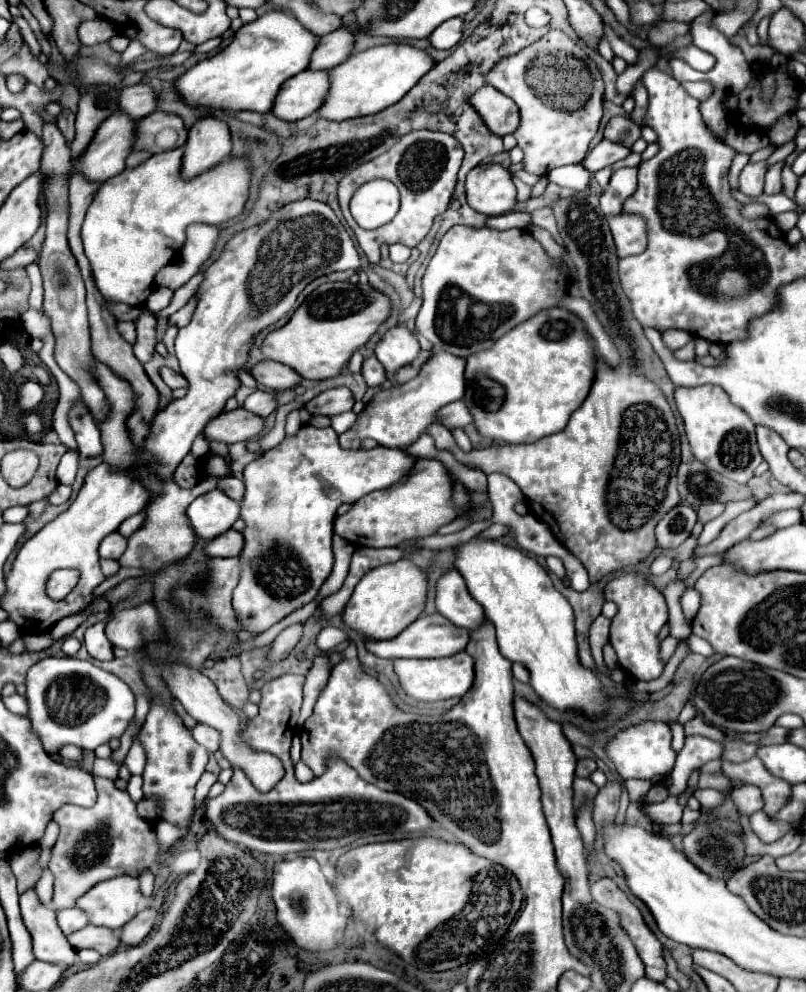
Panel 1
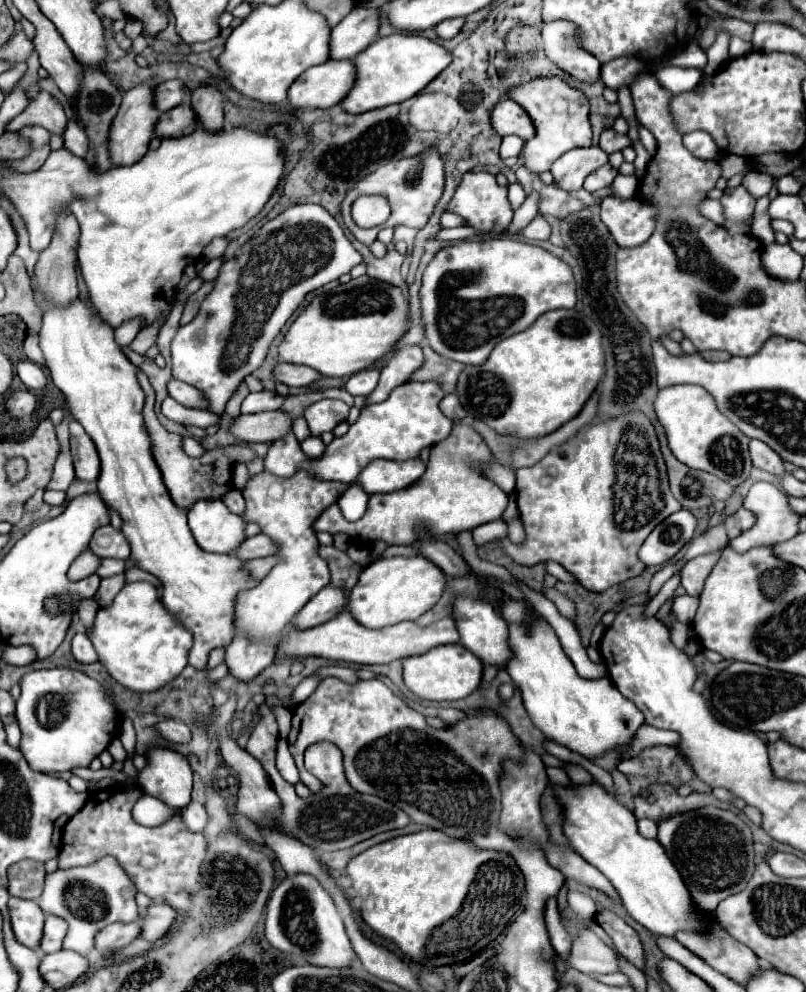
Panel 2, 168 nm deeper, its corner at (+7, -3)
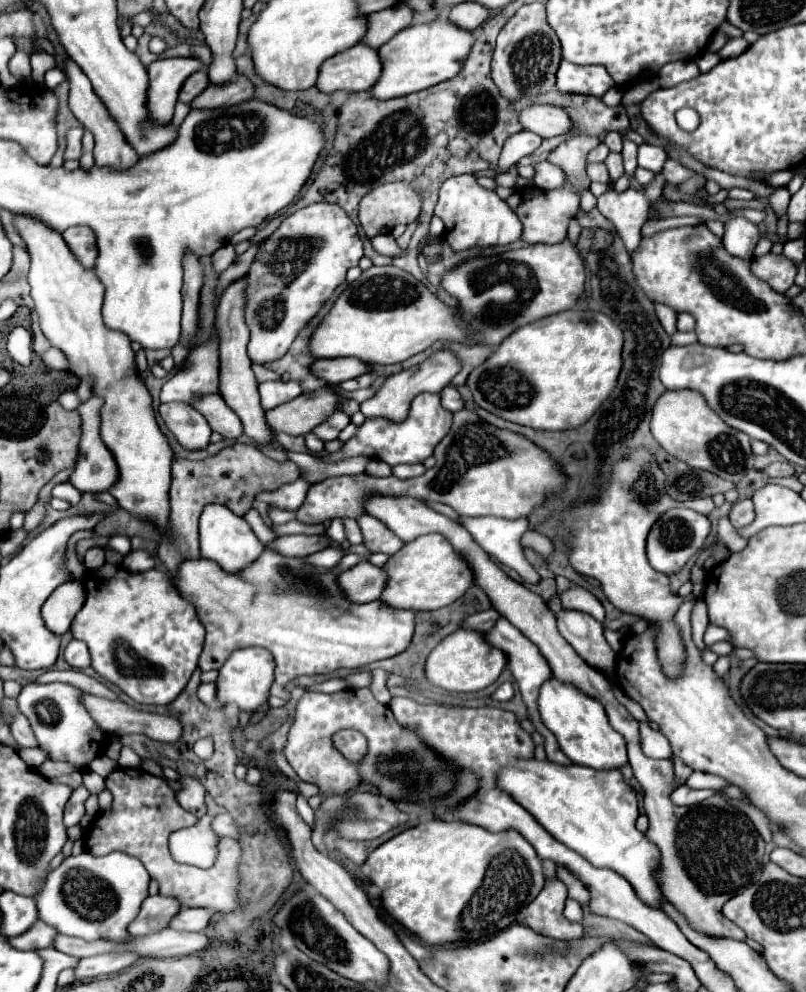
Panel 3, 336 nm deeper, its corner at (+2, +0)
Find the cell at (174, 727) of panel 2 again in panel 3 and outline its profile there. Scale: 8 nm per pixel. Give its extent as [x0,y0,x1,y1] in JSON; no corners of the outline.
[82,693,182,743]

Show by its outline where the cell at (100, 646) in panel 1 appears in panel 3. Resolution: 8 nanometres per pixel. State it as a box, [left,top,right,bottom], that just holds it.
[64,639,90,669]

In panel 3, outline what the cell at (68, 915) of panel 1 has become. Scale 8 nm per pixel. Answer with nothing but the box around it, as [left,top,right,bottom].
[8,921,58,951]

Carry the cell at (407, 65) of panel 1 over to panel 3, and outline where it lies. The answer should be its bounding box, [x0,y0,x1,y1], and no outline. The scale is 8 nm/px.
[370,19,474,99]

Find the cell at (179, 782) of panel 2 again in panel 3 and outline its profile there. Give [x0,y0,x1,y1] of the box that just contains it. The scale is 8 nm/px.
[178,777,206,819]

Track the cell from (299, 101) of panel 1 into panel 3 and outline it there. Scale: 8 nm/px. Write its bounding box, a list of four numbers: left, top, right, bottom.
[318,43,382,93]

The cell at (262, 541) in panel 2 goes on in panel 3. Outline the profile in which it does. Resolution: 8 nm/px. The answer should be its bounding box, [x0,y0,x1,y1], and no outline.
[270,535,328,557]

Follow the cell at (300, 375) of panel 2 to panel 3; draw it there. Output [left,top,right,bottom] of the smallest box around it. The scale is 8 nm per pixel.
[312,359,372,385]

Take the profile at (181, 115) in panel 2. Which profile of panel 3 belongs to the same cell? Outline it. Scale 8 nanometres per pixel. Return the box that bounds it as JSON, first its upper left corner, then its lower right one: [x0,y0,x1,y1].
[192,73,254,109]

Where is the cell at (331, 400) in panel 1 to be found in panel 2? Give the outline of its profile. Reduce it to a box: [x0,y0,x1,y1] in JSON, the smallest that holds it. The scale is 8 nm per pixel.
[305,400,349,436]

